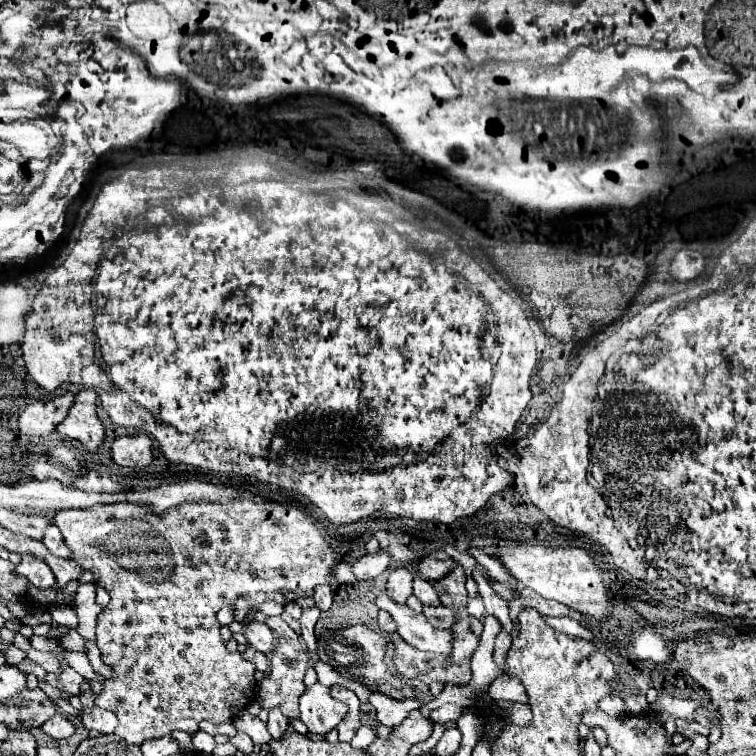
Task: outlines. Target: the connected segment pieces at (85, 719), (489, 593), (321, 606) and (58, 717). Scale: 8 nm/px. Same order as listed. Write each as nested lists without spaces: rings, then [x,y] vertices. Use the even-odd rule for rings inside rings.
[[[92,706],[92,708],[82,710],[82,724],[86,730],[98,730],[100,734],[112,734],[116,730],[118,718],[114,716],[114,712]]]
[[[478,580],[478,590],[480,590],[480,596],[486,604],[486,612],[496,616],[498,622],[502,624],[502,630],[510,632],[512,630],[512,620],[510,620],[510,606],[508,606],[508,600],[504,600],[502,596],[498,596],[490,584],[486,580]]]
[[[318,586],[314,590],[314,602],[316,602],[316,608],[318,610],[328,610],[332,606],[332,588],[330,586]]]
[[[54,714],[50,720],[42,724],[42,730],[50,734],[54,740],[64,740],[64,738],[70,738],[76,728],[64,714]]]

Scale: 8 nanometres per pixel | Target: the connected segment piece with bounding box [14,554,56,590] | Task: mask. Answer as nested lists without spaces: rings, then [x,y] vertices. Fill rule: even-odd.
[[[22,556],[22,562],[16,566],[14,570],[18,576],[26,578],[30,584],[34,584],[36,588],[40,590],[46,590],[46,588],[52,588],[56,584],[56,578],[52,574],[52,570],[46,566],[46,562],[42,562],[40,558],[34,558],[34,556]]]

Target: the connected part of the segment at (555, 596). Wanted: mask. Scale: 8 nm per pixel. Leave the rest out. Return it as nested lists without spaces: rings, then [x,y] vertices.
[[[520,544],[504,552],[500,556],[500,562],[508,568],[512,578],[532,588],[542,598],[562,602],[568,608],[580,614],[590,614],[596,620],[602,620],[610,614],[612,604],[606,596],[606,586],[602,582],[602,576],[590,553],[582,548],[572,548],[572,546],[570,548],[544,548],[544,546]]]

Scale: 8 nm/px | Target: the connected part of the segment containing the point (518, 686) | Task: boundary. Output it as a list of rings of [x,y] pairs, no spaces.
[[[498,676],[490,688],[488,694],[494,696],[494,700],[512,700],[512,702],[522,702],[528,704],[528,694],[526,688],[522,686],[522,682],[516,676]]]

